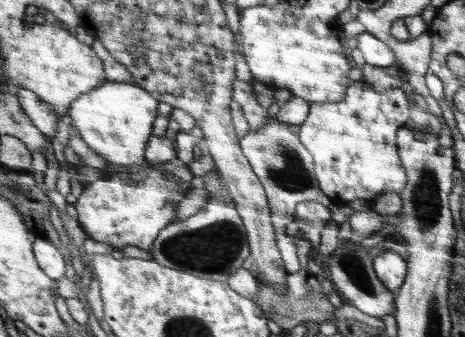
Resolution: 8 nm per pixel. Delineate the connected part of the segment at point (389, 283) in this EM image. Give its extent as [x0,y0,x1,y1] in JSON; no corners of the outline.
[373,250,406,293]

